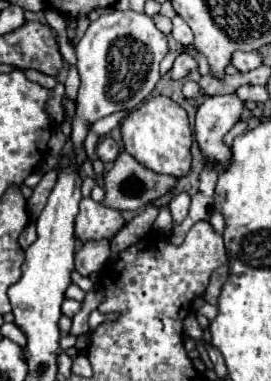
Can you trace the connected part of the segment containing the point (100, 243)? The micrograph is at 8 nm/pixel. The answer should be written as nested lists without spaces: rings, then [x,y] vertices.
[[[91,240],[85,242],[83,248],[75,254],[75,270],[83,276],[89,276],[105,266],[111,256],[111,242],[109,240]]]

